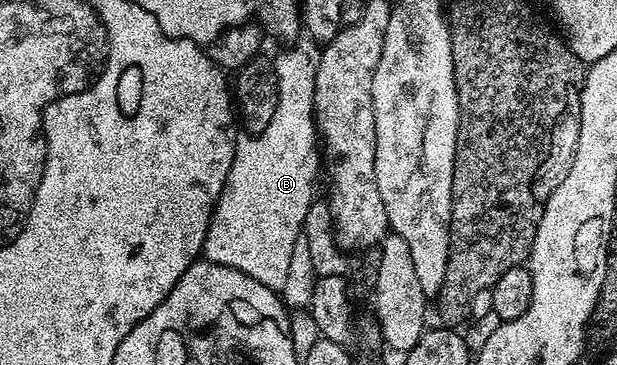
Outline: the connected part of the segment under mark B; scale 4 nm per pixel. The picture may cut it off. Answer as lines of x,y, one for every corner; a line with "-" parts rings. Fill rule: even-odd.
306,40
305,43
292,44
288,46
291,48
274,54
272,60
278,90
275,114
263,133
254,136
243,133
238,136
231,169
228,170
227,181
213,207
212,219
202,247
202,256
206,262
239,269
278,293
282,292
285,285
295,241
303,233
303,223
313,203
315,179
319,161
321,162
313,114
316,66
321,51
312,40

